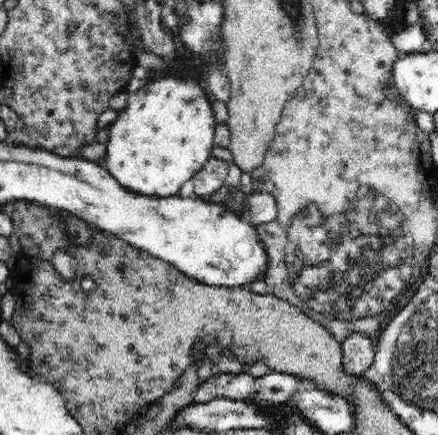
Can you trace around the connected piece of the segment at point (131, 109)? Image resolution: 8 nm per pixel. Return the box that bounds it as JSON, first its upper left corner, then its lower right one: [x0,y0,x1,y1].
[105,76,216,198]

